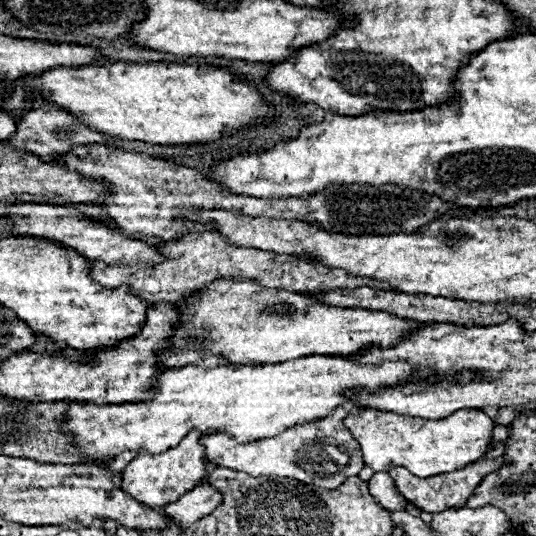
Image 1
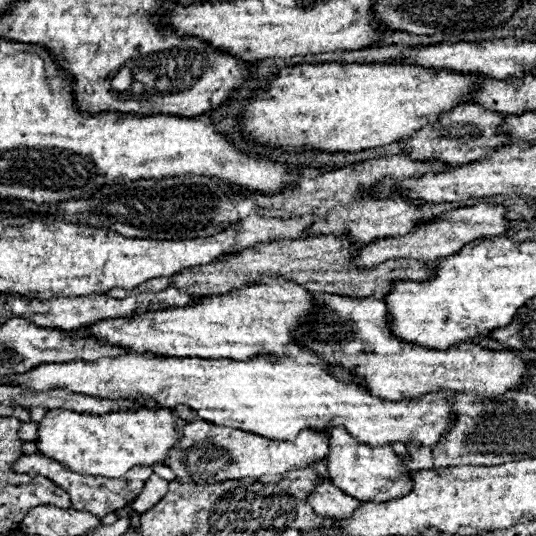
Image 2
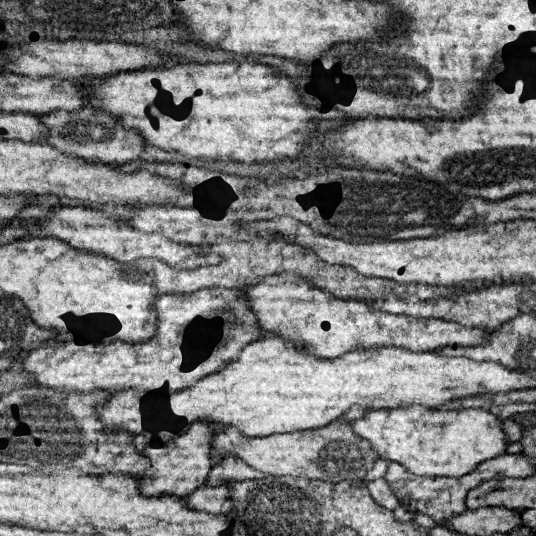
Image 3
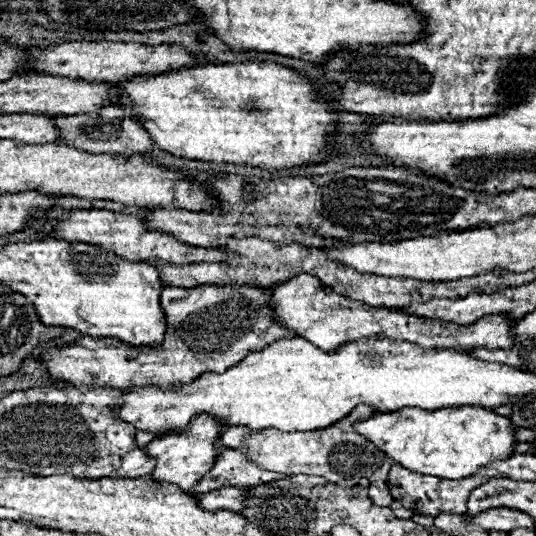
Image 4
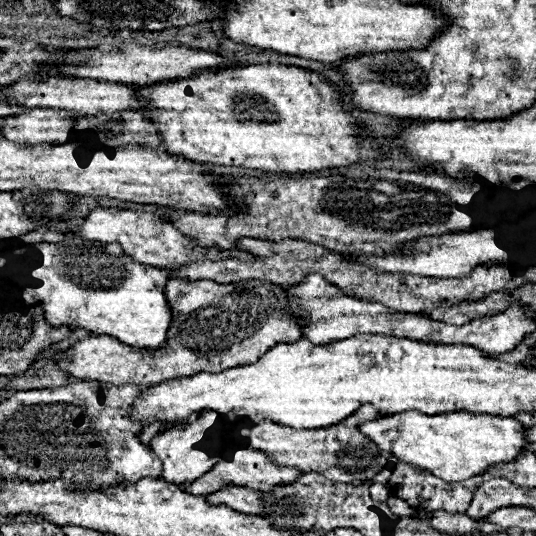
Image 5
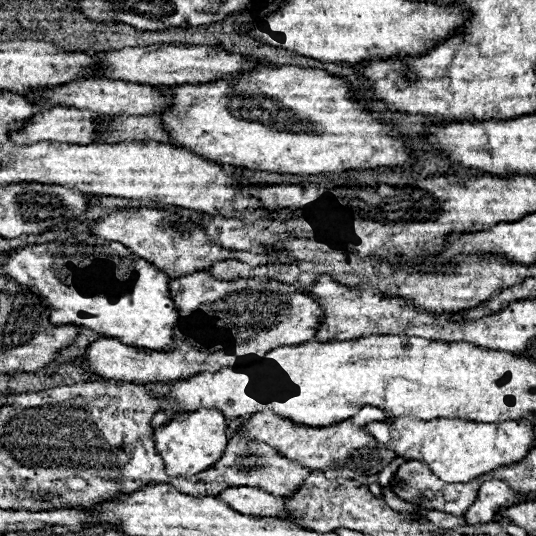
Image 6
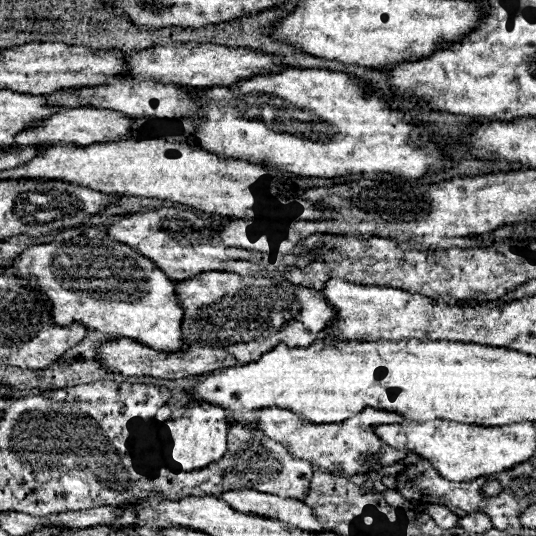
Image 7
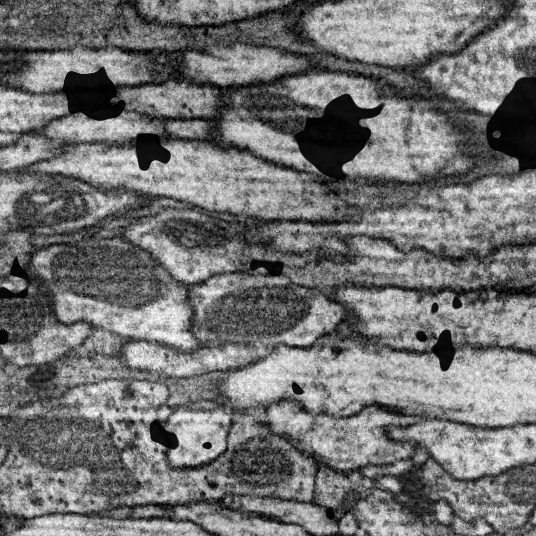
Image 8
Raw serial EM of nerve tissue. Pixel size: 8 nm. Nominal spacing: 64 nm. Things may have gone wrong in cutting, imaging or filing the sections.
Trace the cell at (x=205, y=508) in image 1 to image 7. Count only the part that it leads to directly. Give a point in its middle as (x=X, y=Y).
(x=251, y=502)

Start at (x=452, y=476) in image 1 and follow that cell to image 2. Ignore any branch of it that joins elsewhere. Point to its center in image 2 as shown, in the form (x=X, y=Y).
(x=98, y=496)

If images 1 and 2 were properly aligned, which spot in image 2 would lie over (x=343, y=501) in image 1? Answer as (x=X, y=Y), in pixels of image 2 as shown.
(x=192, y=501)

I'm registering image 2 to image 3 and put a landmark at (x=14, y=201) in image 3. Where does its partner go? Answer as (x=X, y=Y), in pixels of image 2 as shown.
(x=521, y=201)

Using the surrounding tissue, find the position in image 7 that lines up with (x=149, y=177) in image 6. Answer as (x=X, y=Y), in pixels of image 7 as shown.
(x=149, y=177)

